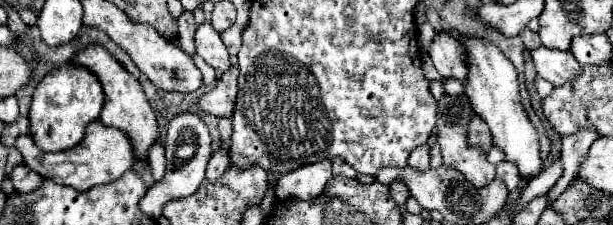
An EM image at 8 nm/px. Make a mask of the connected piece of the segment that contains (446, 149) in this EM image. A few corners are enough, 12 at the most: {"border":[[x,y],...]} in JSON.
{"border":[[443,94],[435,134],[443,162],[473,186],[495,178],[483,148],[467,144],[473,110]]}

